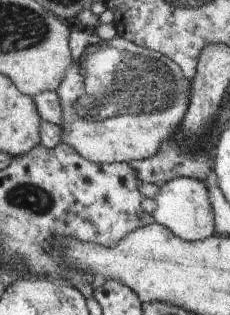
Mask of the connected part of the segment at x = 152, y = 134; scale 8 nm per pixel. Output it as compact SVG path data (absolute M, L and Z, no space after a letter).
M87 28L71 31L70 48L73 53L71 69L55 91L62 105L62 142L96 164L112 162L131 163L151 158L171 135L184 127L184 118L192 103L192 80L184 75L182 67L166 55L149 50L123 37L102 41Z

